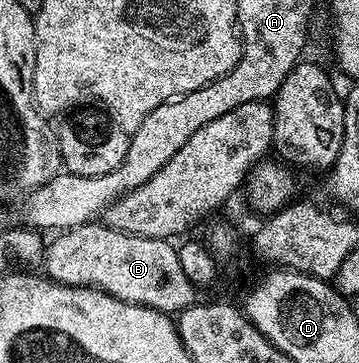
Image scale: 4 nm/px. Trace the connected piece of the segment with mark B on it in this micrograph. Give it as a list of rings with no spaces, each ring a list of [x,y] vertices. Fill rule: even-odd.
[[[102,223],[78,225],[76,229],[60,232],[56,237],[59,238],[52,245],[50,242],[46,246],[41,269],[44,269],[42,272],[50,280],[57,281],[60,285],[83,285],[87,289],[99,289],[122,301],[128,301],[134,305],[144,305],[172,315],[178,315],[190,305],[196,304],[197,287],[185,275],[185,270],[181,267],[179,250],[170,240],[122,233]]]

